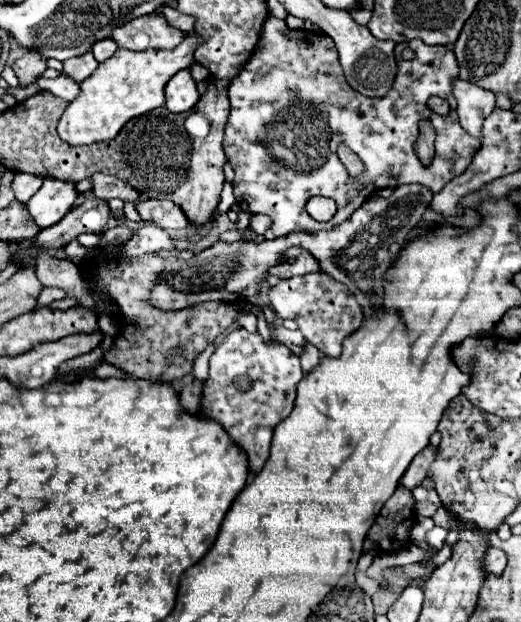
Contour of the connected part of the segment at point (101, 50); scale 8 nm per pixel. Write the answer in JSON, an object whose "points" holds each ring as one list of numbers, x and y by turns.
{"points":[[102,39,102,41,98,41,98,43,92,47,92,53,94,53,96,61,102,63,102,61,106,61,116,49,118,49,116,41,112,41,112,39]]}

